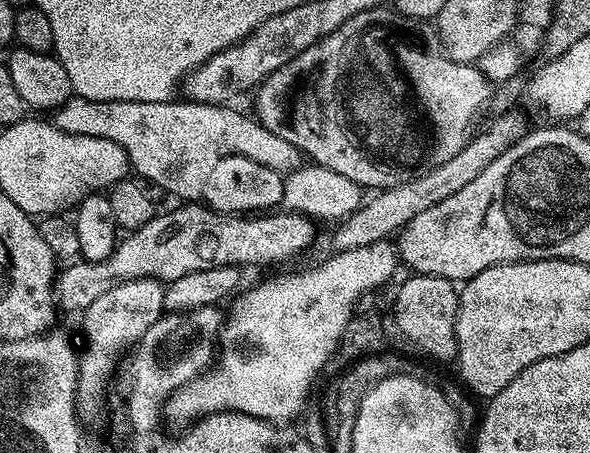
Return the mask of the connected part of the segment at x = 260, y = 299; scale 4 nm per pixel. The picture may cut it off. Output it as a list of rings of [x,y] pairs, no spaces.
[[[390,240],[340,250],[333,255],[328,261],[323,261],[304,273],[275,277],[252,289],[244,288],[230,302],[231,314],[228,312],[223,322],[217,364],[173,391],[167,400],[167,406],[163,408],[163,417],[179,425],[175,427],[186,427],[200,417],[208,417],[210,413],[244,413],[272,423],[287,423],[292,420],[290,417],[298,418],[311,397],[311,384],[314,383],[315,376],[322,371],[327,360],[332,360],[347,324],[356,316],[355,304],[358,299],[366,292],[382,290],[396,276],[395,268],[400,268],[401,265],[396,246]]]

